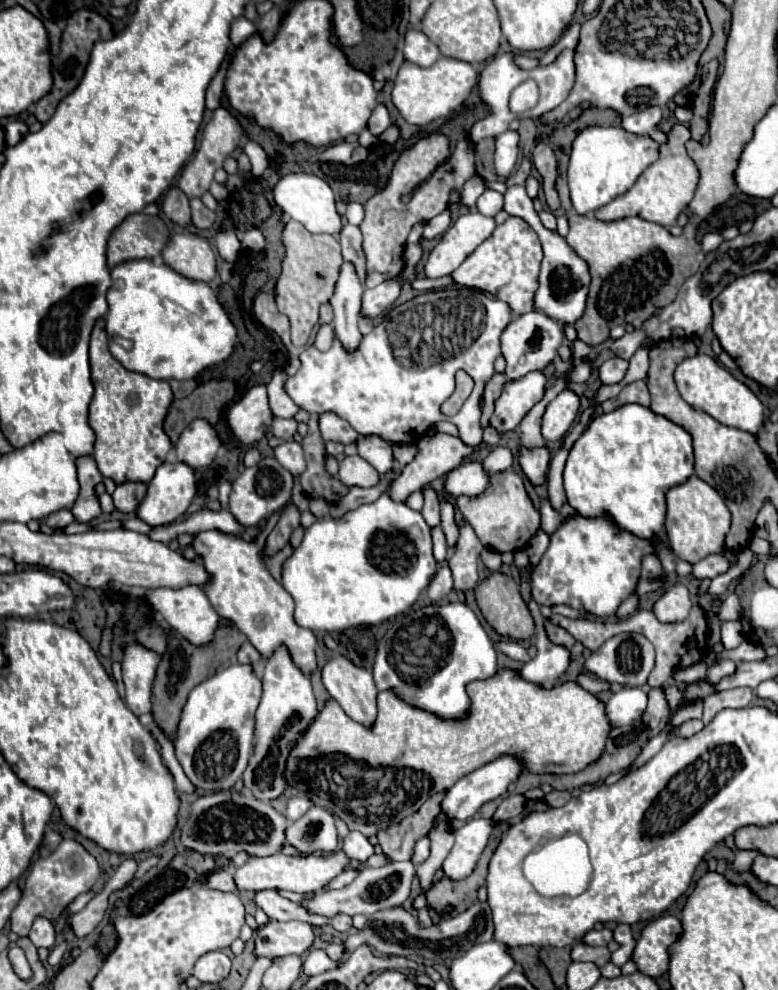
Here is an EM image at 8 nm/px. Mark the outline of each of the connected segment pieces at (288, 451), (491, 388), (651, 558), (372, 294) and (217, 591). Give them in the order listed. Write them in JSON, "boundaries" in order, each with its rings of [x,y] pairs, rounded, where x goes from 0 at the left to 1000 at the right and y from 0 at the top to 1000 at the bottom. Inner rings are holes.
{"boundaries":[[[[373,444],[373,446],[362,446],[360,451],[352,453],[355,465],[378,481],[386,481],[393,475],[393,463],[391,463],[391,455],[383,446]]],[[[635,378],[632,384],[625,388],[625,408],[622,408],[622,418],[632,418],[635,416],[635,406],[643,400],[648,386],[653,386],[653,382],[648,378]]],[[[833,560],[830,564],[826,564],[824,570],[824,584],[841,584],[851,580],[851,572],[848,572],[848,566],[843,560]]],[[[512,279],[506,283],[499,283],[499,285],[494,285],[494,287],[483,289],[483,291],[468,293],[463,317],[468,321],[488,319],[514,299],[514,293],[517,293],[517,279]]],[[[360,517],[350,519],[342,532],[333,539],[330,545],[314,547],[311,543],[285,539],[280,535],[257,537],[247,552],[260,562],[265,576],[272,580],[272,586],[262,592],[262,598],[267,606],[275,610],[275,616],[285,622],[298,626],[306,636],[321,646],[321,651],[334,659],[337,665],[347,665],[357,653],[368,653],[373,659],[375,669],[398,683],[409,671],[406,671],[406,642],[401,636],[388,634],[378,626],[378,606],[365,596],[360,588],[355,588],[347,578],[342,576],[339,568],[334,566],[334,555],[339,552],[344,539],[355,531],[360,523]]]]}

